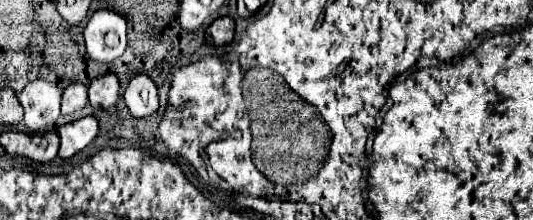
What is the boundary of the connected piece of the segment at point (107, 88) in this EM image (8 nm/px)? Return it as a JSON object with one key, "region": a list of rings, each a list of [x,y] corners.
{"region":[[[113,72],[95,78],[89,84],[89,104],[95,110],[109,110],[115,106],[119,96],[119,80]]]}

